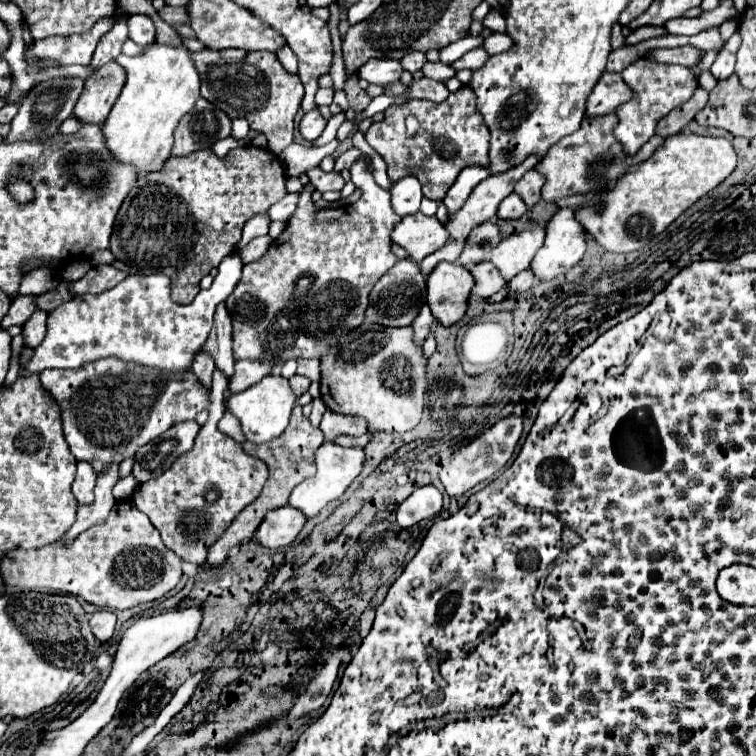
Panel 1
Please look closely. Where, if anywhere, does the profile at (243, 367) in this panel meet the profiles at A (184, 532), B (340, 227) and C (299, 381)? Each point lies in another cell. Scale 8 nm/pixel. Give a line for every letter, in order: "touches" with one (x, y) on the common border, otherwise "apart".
A: touches (227, 387)
B: touches (255, 360)
C: apart

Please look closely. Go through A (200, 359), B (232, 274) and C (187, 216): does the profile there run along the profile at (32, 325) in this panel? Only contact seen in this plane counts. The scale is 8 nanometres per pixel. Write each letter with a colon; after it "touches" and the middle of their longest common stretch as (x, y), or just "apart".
A: apart
B: touches (45, 330)
C: apart

